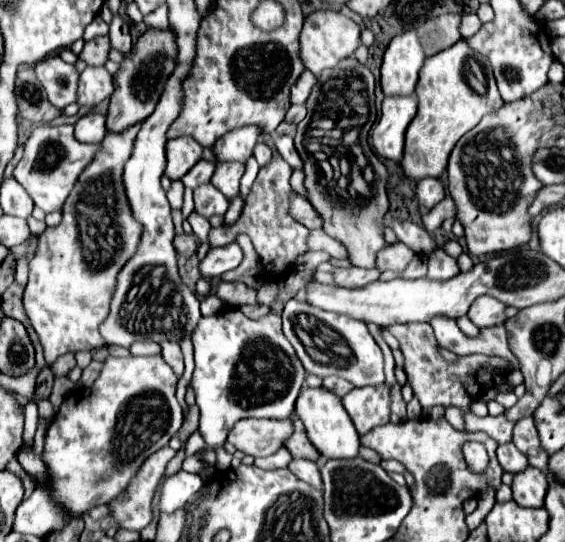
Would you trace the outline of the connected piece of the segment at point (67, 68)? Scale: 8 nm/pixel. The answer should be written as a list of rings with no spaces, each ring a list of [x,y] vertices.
[[[50,56],[36,64],[36,76],[44,86],[48,100],[56,108],[64,108],[76,102],[78,72],[74,64],[66,64],[60,56]]]

